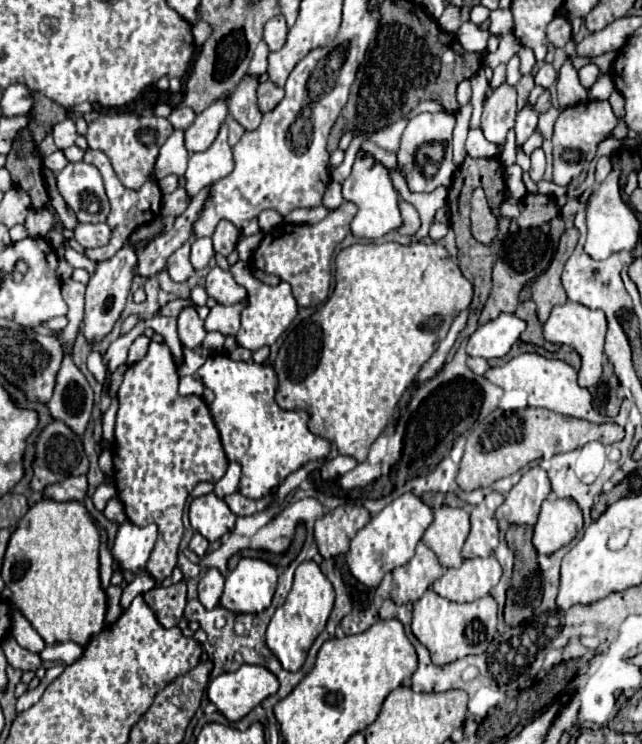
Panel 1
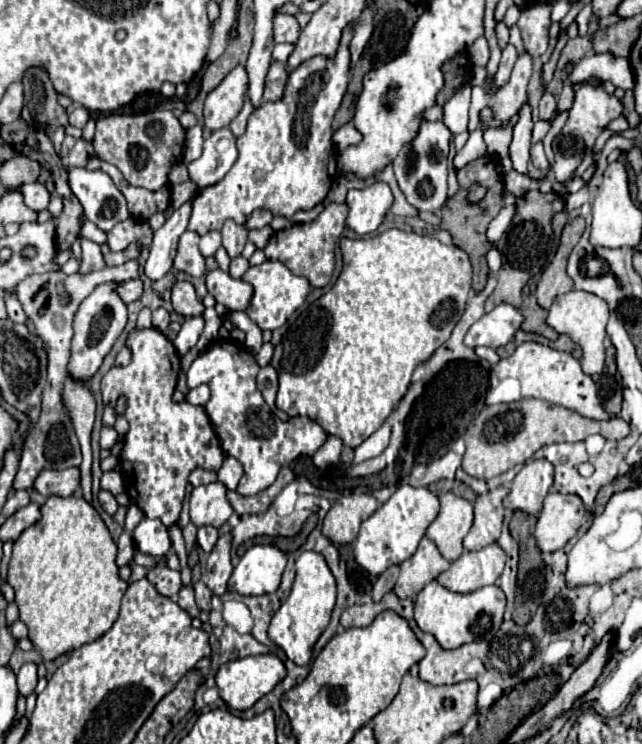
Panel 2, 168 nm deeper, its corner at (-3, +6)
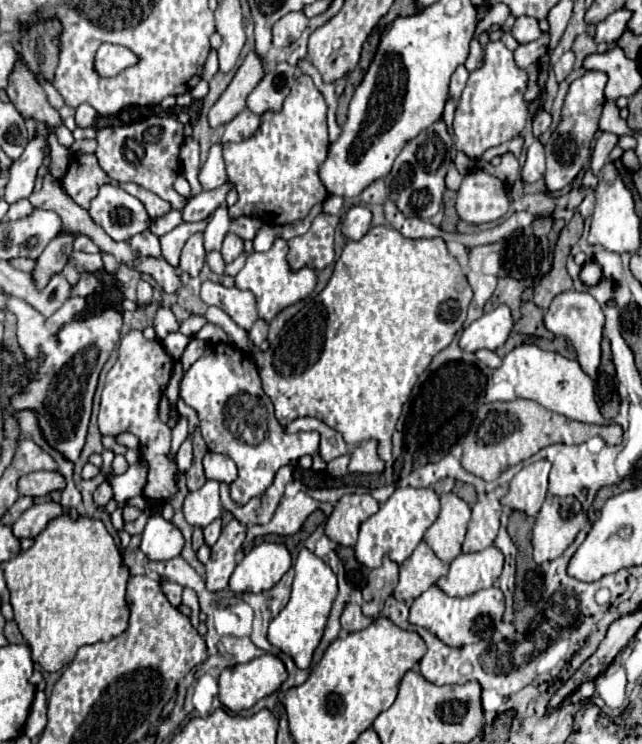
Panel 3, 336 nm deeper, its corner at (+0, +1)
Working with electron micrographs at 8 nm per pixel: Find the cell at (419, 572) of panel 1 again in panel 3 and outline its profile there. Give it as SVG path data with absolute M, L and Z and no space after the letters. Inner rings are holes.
M421 541L413 555L399 565L399 583L393 591L393 597L411 605L415 597L435 585L439 577L447 575L447 571L449 565L443 563L425 541Z

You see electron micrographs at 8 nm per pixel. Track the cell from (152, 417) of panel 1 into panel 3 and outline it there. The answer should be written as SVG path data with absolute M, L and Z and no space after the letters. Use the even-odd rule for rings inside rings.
M129 331L121 345L117 363L107 373L107 381L99 405L99 431L115 437L121 431L129 431L139 439L141 461L147 465L147 483L143 497L153 503L167 503L177 493L177 481L181 471L177 463L169 459L171 453L171 427L159 419L159 401L165 393L169 377L173 373L173 357L165 351L159 339L145 339L141 331Z

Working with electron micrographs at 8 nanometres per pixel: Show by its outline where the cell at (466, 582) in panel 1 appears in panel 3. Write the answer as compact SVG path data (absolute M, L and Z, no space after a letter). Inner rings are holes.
M491 545L479 553L461 553L453 559L449 573L437 581L449 597L467 597L479 589L489 589L503 569L503 553Z

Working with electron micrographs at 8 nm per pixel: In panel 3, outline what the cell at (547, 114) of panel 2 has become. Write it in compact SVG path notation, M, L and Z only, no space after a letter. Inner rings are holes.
M539 109L535 119L533 119L533 133L535 133L535 137L545 133L549 129L549 125L551 125L551 113L547 113L545 109Z

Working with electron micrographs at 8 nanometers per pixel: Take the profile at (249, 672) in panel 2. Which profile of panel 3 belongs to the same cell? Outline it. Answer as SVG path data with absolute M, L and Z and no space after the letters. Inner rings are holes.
M261 655L249 663L223 669L223 673L219 677L219 701L229 711L239 713L243 709L251 709L259 699L275 693L285 679L287 679L287 671L285 671L285 665L281 663L281 659L275 655Z

